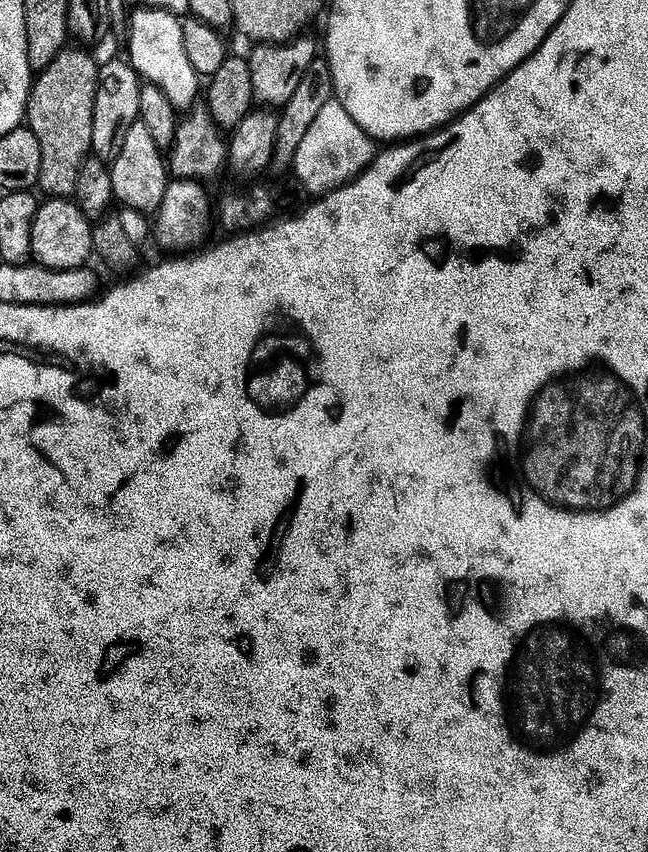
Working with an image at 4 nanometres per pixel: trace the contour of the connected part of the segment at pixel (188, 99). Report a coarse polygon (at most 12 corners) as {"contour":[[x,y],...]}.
{"contour":[[137,7],[126,60],[177,110],[193,107],[201,73],[181,17]]}

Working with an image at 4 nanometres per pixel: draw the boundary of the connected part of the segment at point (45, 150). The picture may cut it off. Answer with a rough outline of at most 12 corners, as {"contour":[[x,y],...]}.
{"contour":[[65,47],[33,79],[39,191],[75,197],[101,65]]}

